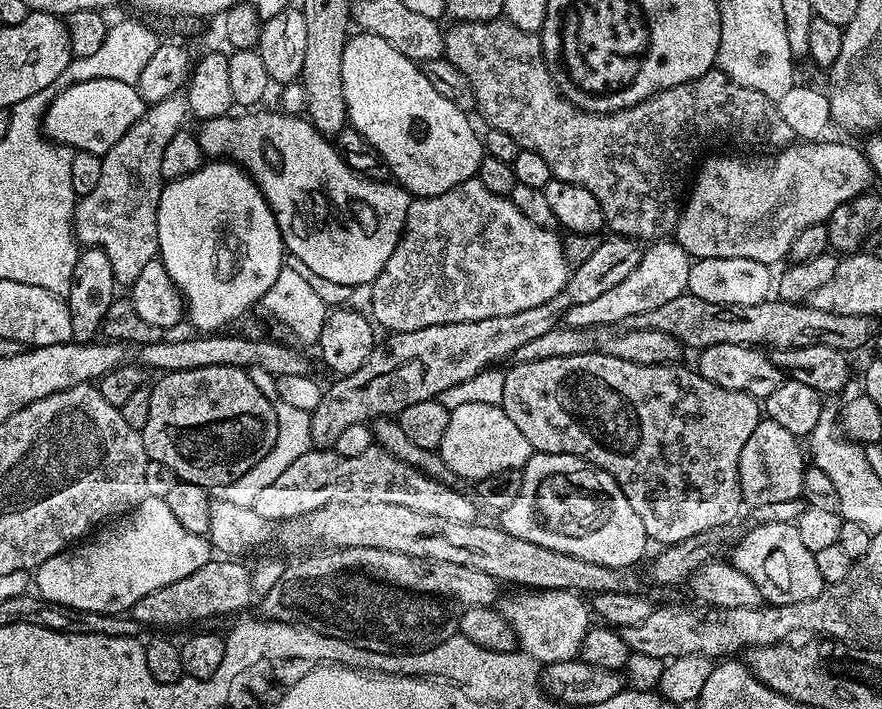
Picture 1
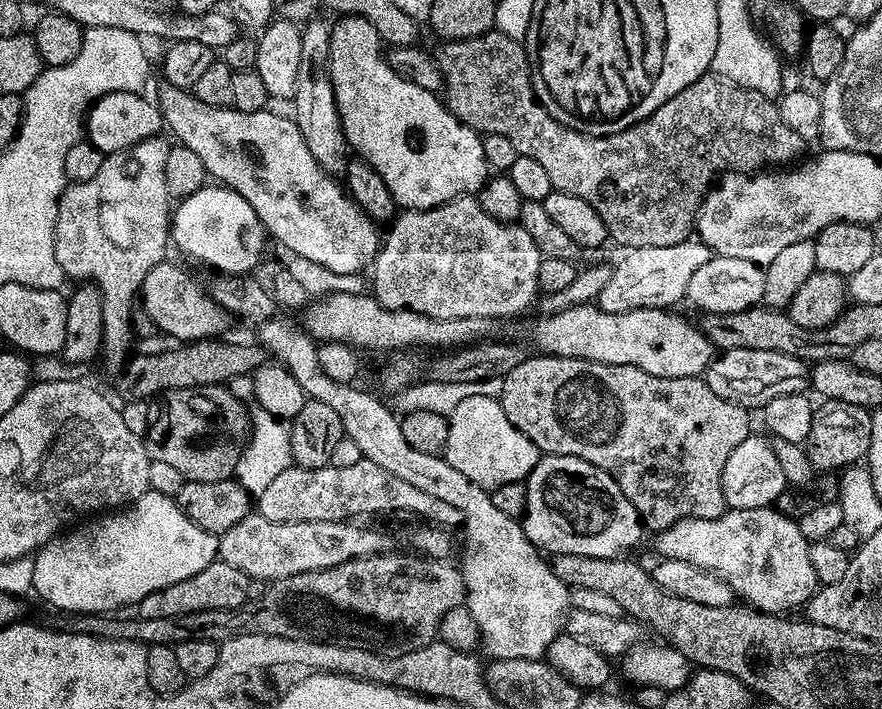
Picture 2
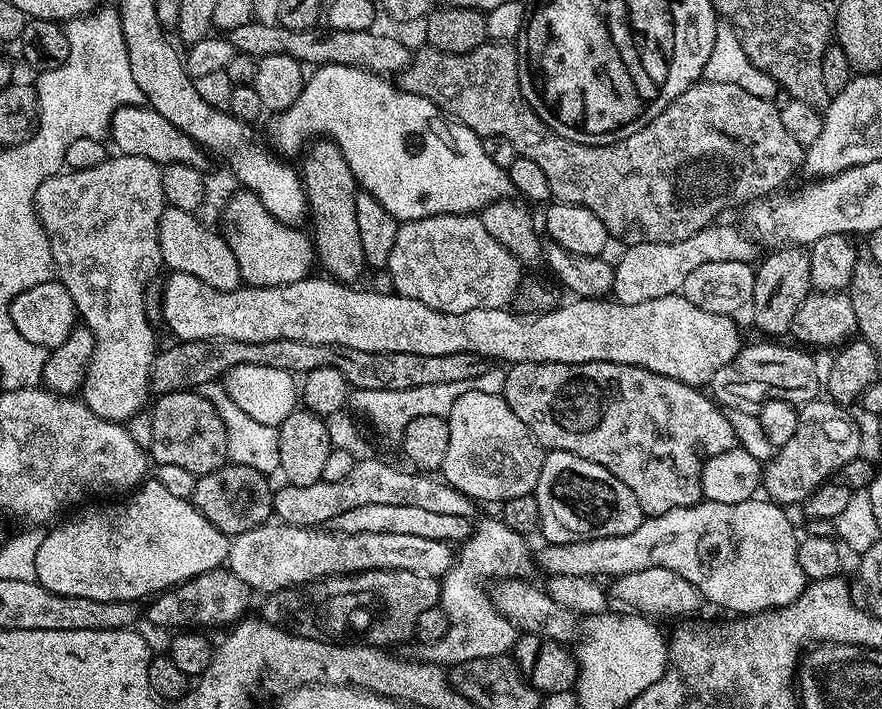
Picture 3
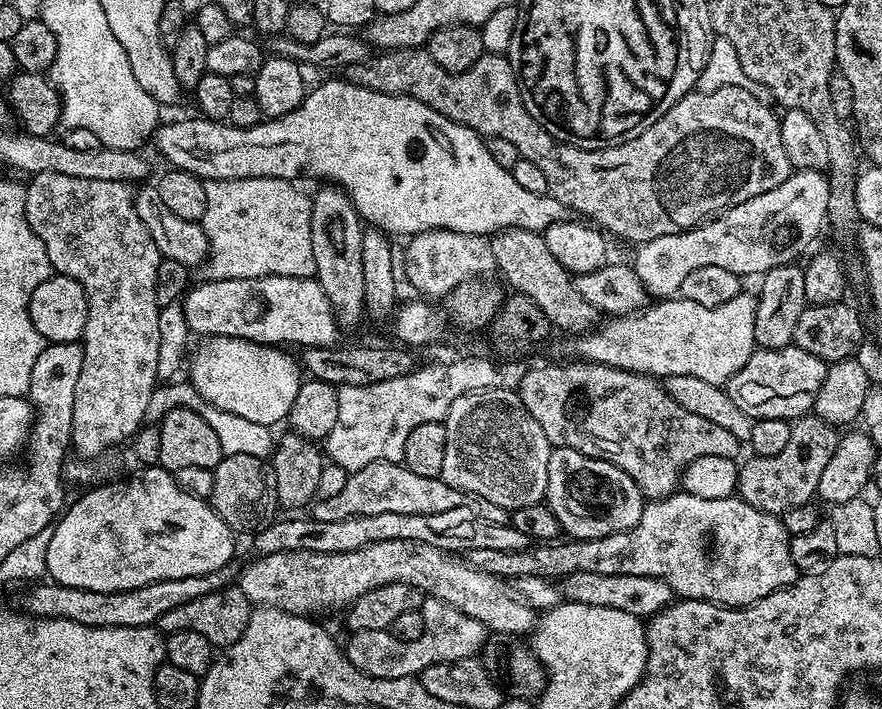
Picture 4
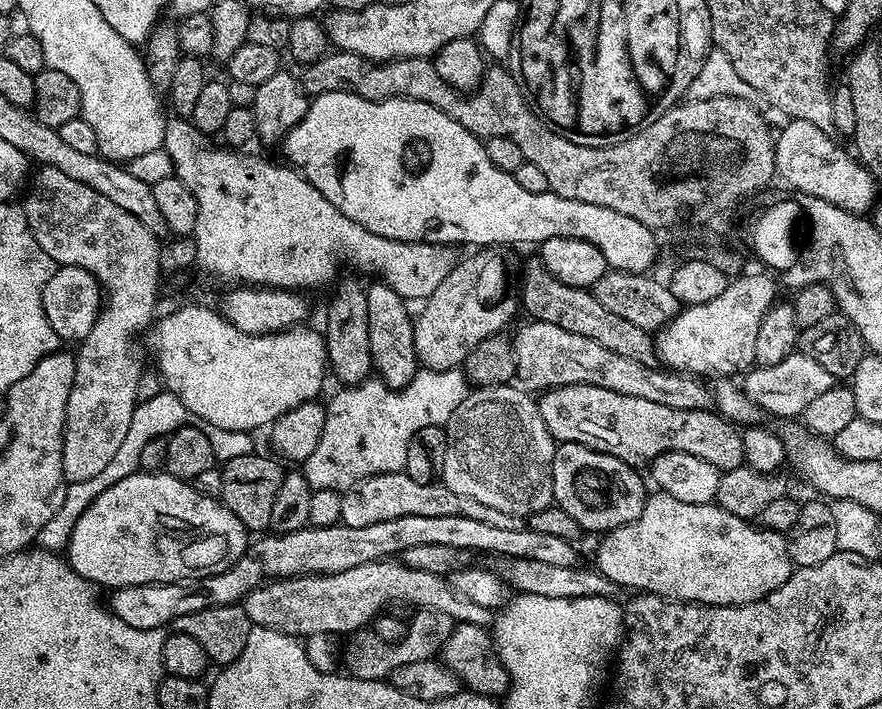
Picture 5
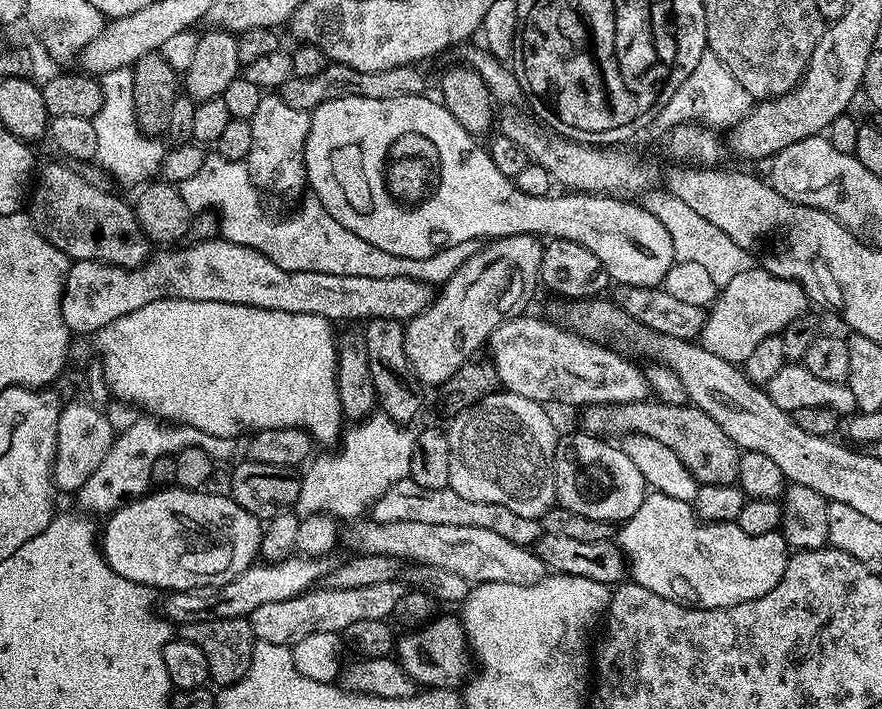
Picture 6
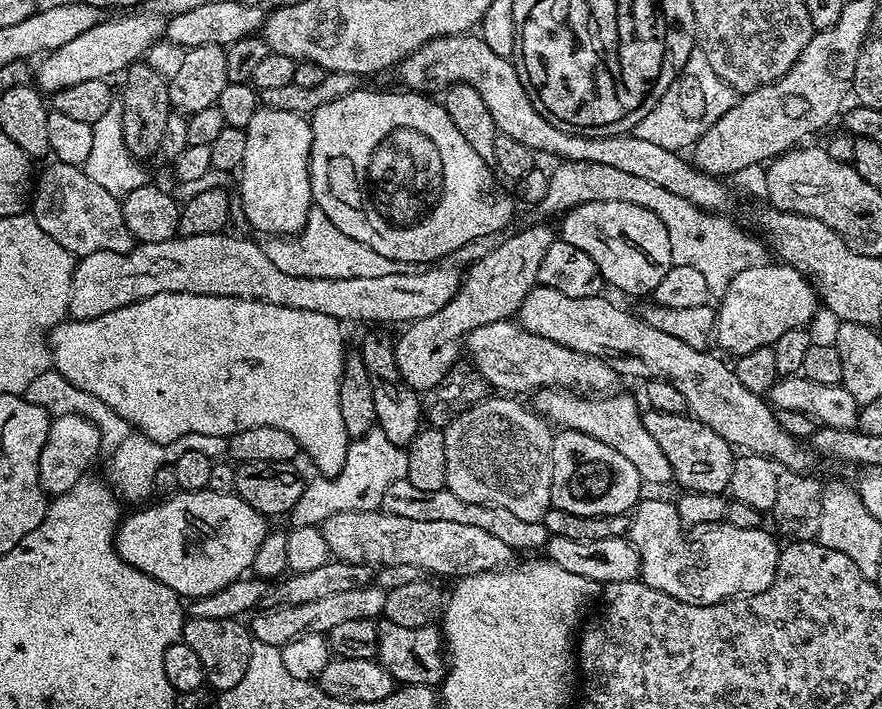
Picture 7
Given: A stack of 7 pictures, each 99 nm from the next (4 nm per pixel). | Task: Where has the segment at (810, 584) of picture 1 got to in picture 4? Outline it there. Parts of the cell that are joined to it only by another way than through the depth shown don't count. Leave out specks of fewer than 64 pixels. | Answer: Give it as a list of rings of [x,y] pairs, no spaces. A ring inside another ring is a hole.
[[[676,490],[663,498],[656,498],[651,502],[645,503],[644,509],[642,510],[642,518],[638,518],[635,526],[625,532],[610,534],[606,538],[590,538],[589,540],[564,538],[559,542],[540,542],[535,546],[529,546],[526,550],[470,550],[466,554],[466,559],[470,566],[474,566],[486,574],[499,576],[501,580],[507,580],[509,582],[517,580],[518,578],[546,578],[553,582],[562,582],[565,577],[570,574],[583,573],[638,574],[646,578],[658,578],[659,580],[666,581],[672,588],[673,593],[675,593],[677,597],[685,600],[705,600],[722,608],[745,608],[754,602],[758,602],[762,598],[766,598],[766,594],[774,594],[780,588],[790,588],[796,583],[798,573],[794,562],[790,558],[789,539],[788,531],[784,529],[784,522],[781,517],[771,516],[769,512],[763,512],[754,506],[750,506],[744,500],[741,500],[739,495],[733,494],[726,498],[697,498],[696,495],[690,494],[689,492]]]

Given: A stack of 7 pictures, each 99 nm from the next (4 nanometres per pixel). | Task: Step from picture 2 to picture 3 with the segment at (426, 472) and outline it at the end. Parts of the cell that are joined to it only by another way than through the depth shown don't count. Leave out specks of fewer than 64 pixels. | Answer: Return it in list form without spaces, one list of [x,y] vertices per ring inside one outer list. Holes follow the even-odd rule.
[[[165,207],[160,216],[160,259],[163,267],[173,272],[194,274],[194,278],[202,278],[202,282],[206,282],[206,286],[214,286],[214,290],[234,290],[241,287],[234,250],[221,233],[219,236],[214,229],[207,228],[200,218],[194,212]],[[499,518],[484,520],[481,524],[475,525],[472,535],[459,545],[460,552],[458,548],[458,555],[455,557],[452,568],[443,576],[440,585],[438,606],[444,611],[444,617],[448,623],[446,634],[442,638],[432,641],[431,644],[420,644],[415,656],[417,661],[451,666],[470,662],[474,658],[494,658],[511,653],[512,647],[516,645],[518,639],[518,629],[492,603],[491,595],[486,590],[484,593],[482,582],[484,576],[492,576],[491,578],[527,577],[529,575],[527,572],[533,571],[534,556],[530,548],[528,552],[528,544],[524,540],[527,539],[521,533],[510,530],[510,526],[506,526],[504,521]]]

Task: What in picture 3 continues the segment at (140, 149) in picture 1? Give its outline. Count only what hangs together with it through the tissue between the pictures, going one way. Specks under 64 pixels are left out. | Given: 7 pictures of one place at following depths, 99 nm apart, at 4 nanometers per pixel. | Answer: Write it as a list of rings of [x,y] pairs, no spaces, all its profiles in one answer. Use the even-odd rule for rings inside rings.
[[[112,154],[90,170],[57,172],[46,178],[34,194],[36,216],[50,242],[55,279],[66,286],[83,327],[94,334],[94,354],[82,385],[84,405],[98,418],[117,422],[128,421],[149,403],[151,366],[158,353],[158,332],[147,320],[143,294],[162,268],[160,216],[166,205],[160,169],[161,165],[150,158]]]

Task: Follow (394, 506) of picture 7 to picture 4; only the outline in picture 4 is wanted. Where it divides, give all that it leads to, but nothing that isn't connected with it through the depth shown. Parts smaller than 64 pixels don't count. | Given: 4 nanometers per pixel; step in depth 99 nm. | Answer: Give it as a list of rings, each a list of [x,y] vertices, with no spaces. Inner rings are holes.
[[[374,462],[351,473],[346,486],[342,486],[342,491],[334,494],[334,498],[316,500],[311,505],[310,516],[318,522],[338,522],[342,518],[366,514],[443,514],[446,510],[459,508],[478,514],[478,518],[486,522],[507,524],[510,520],[509,509],[494,506],[494,502],[486,502],[486,498],[478,494],[458,490],[439,476],[422,478],[422,474],[414,474],[414,470],[404,467],[403,463],[390,462]]]

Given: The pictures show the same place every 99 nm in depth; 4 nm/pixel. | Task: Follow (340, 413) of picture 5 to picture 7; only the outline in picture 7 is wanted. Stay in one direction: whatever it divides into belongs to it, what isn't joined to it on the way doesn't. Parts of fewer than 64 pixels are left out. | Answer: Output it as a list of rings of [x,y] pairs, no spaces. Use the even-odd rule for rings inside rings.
[[[375,427],[367,435],[349,443],[346,462],[339,475],[333,478],[309,479],[304,485],[302,498],[291,510],[292,528],[307,528],[319,525],[325,517],[338,512],[375,512],[381,507],[382,498],[394,482],[408,475],[408,454],[396,445],[380,428]]]

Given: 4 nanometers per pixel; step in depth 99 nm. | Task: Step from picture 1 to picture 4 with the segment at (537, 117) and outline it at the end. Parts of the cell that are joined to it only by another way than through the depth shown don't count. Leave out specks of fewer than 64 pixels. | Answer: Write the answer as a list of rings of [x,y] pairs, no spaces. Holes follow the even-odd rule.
[[[427,47],[394,48],[381,51],[379,54],[369,55],[367,59],[360,62],[354,62],[353,65],[343,69],[342,76],[349,84],[357,84],[366,90],[380,92],[383,96],[409,96],[414,98],[418,102],[430,106],[430,110],[434,110],[470,130],[474,130],[482,137],[507,138],[508,141],[514,142],[514,147],[518,150],[521,158],[526,162],[534,162],[534,166],[539,166],[542,170],[543,176],[546,177],[548,195],[558,198],[558,202],[562,202],[562,206],[566,206],[569,213],[595,224],[609,237],[615,238],[617,236],[620,240],[629,240],[632,246],[645,244],[654,238],[662,238],[662,234],[678,234],[691,228],[697,228],[704,221],[712,219],[713,216],[719,216],[727,208],[738,206],[738,202],[746,202],[746,198],[754,198],[758,194],[766,194],[766,190],[774,190],[774,186],[786,182],[786,178],[791,176],[794,171],[790,158],[786,158],[786,146],[782,146],[780,116],[777,113],[772,113],[773,109],[769,105],[758,102],[758,98],[754,98],[754,94],[749,94],[746,90],[742,90],[742,86],[722,86],[722,90],[710,90],[709,92],[690,91],[678,102],[674,102],[674,106],[670,106],[670,110],[666,110],[666,114],[662,114],[662,118],[658,118],[658,122],[654,122],[654,126],[650,126],[650,130],[642,130],[642,134],[638,138],[630,138],[630,142],[625,142],[618,146],[586,150],[573,144],[561,144],[560,141],[547,134],[530,137],[528,145],[523,139],[518,138],[516,132],[539,133],[541,127],[538,122],[534,122],[534,118],[530,118],[530,110],[526,110],[526,106],[522,102],[522,94],[518,90],[514,70],[510,66],[507,55],[504,54],[485,54],[478,58],[478,62],[474,62],[474,66],[470,66],[470,70],[451,72],[450,70],[442,70],[442,66],[438,66],[438,62],[434,62],[434,58],[430,58]]]

